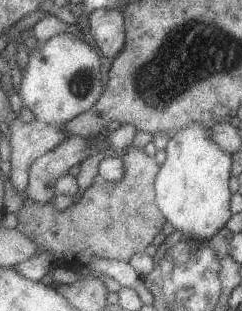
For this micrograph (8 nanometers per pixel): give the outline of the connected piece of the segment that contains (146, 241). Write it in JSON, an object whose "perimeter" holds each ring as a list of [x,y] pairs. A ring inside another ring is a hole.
{"perimeter":[[[130,146],[124,155],[120,156],[124,162],[124,176],[118,182],[104,181],[96,179],[88,188],[82,192],[78,202],[74,202],[64,210],[57,210],[53,204],[38,204],[32,202],[30,198],[24,200],[22,208],[16,212],[18,224],[17,230],[28,236],[34,246],[36,253],[50,252],[54,254],[57,266],[71,267],[78,265],[76,256],[86,256],[88,258],[106,258],[106,260],[120,260],[129,262],[132,254],[142,253],[144,248],[152,242],[152,238],[161,232],[164,217],[156,204],[154,196],[154,181],[158,174],[159,164],[155,157],[146,155],[143,148]]]}

